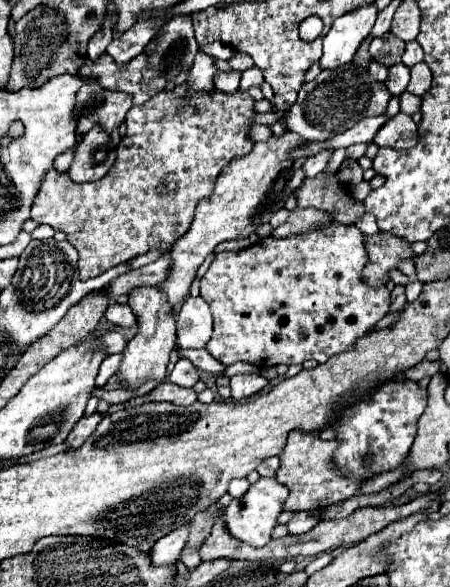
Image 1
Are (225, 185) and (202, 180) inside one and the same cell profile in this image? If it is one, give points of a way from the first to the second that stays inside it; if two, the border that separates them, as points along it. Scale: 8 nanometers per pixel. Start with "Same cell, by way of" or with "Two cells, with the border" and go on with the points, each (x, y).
Two cells, with the border (186, 232), (191, 226), (196, 206), (200, 203), (200, 200), (212, 195), (215, 181), (220, 172), (232, 160), (249, 154), (255, 142)

